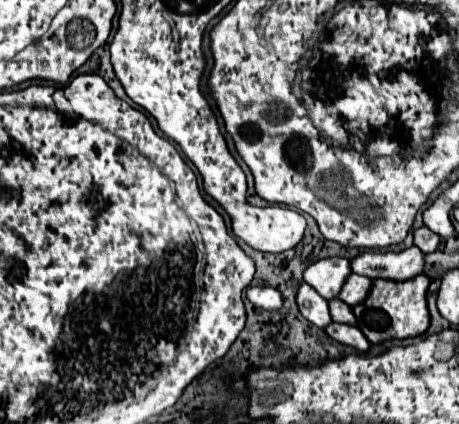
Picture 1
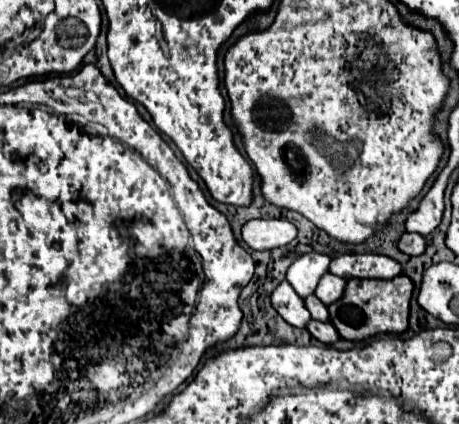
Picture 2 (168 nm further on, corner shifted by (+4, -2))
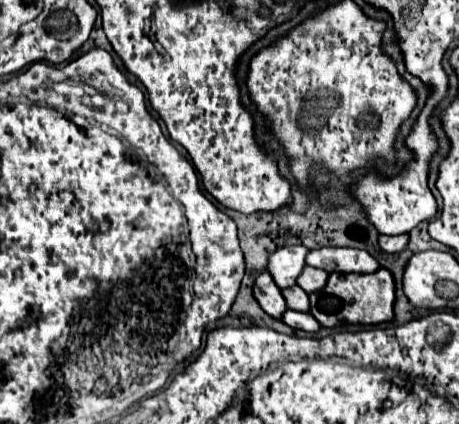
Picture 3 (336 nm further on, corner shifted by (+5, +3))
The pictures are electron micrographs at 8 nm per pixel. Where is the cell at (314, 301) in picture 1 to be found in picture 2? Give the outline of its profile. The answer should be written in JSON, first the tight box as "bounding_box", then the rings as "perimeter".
{"bounding_box":[272,280,312,328],"perimeter":[[[286,280],[280,282],[280,286],[272,292],[272,306],[292,326],[306,328],[306,324],[312,320],[310,312],[306,312],[306,304],[302,304],[302,298]]]}

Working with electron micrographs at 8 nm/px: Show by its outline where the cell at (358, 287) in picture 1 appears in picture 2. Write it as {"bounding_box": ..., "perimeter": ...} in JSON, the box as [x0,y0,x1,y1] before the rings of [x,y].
{"bounding_box":[316,274,346,304],"perimeter":[[[326,274],[326,276],[322,276],[322,280],[318,282],[316,296],[318,296],[324,304],[332,304],[334,300],[342,298],[344,288],[346,288],[346,280],[342,280],[340,276],[334,276],[334,274]]]}

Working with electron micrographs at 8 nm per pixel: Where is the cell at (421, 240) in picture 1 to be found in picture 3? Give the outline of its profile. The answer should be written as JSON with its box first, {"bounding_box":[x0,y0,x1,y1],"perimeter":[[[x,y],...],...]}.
{"bounding_box":[379,235,409,253],"perimeter":[[[379,235],[379,247],[385,253],[399,253],[407,247],[409,235]]]}

